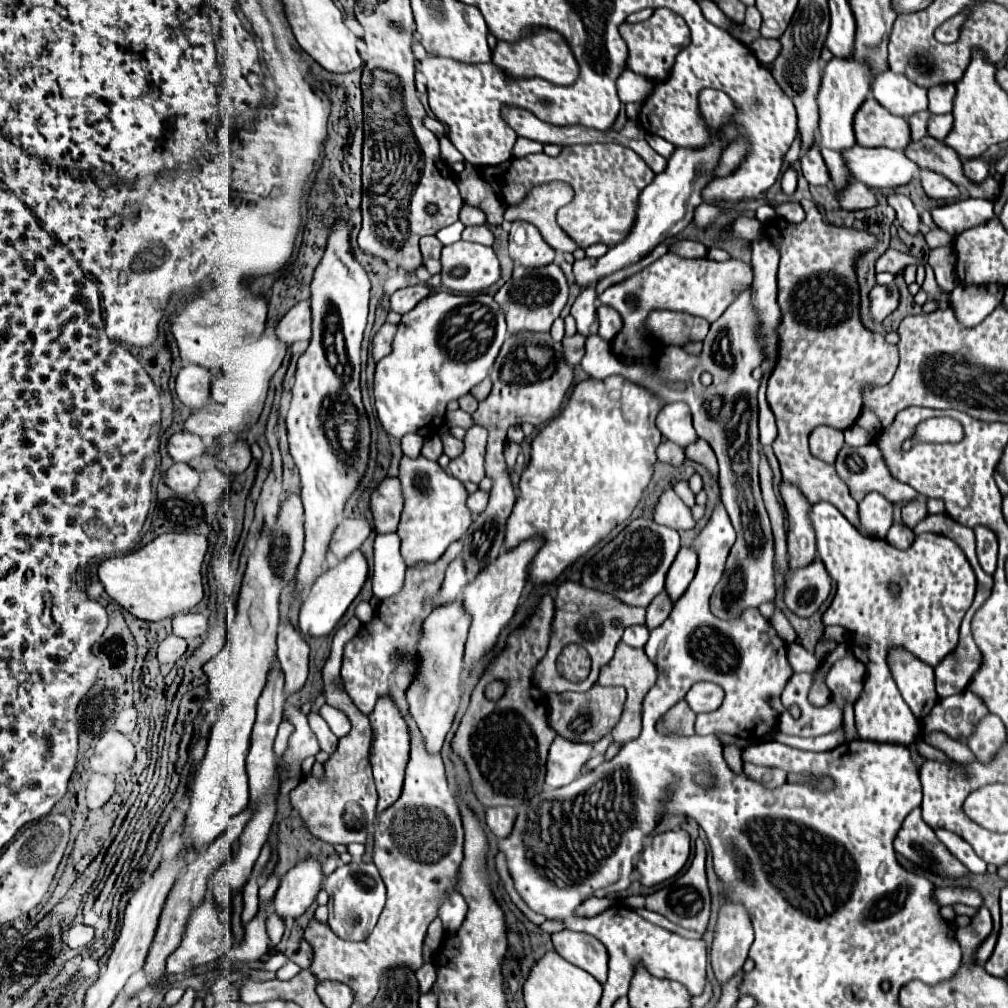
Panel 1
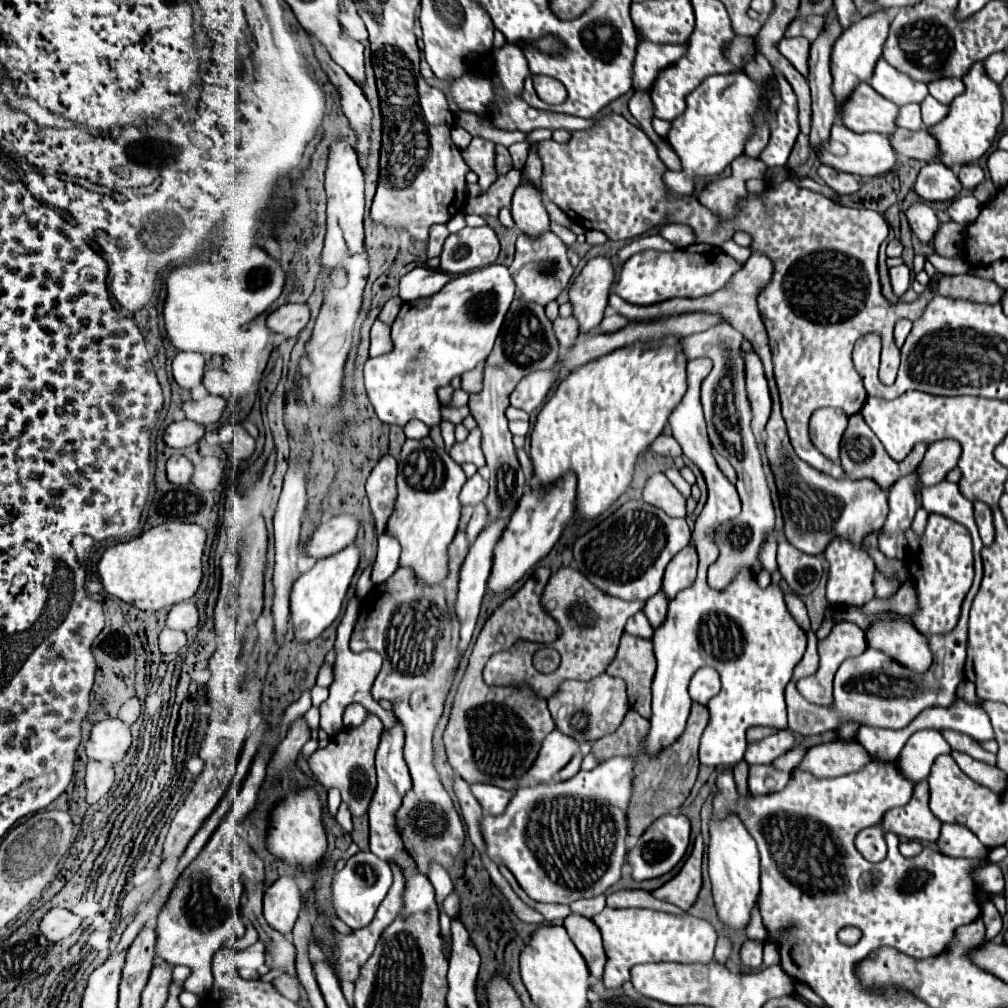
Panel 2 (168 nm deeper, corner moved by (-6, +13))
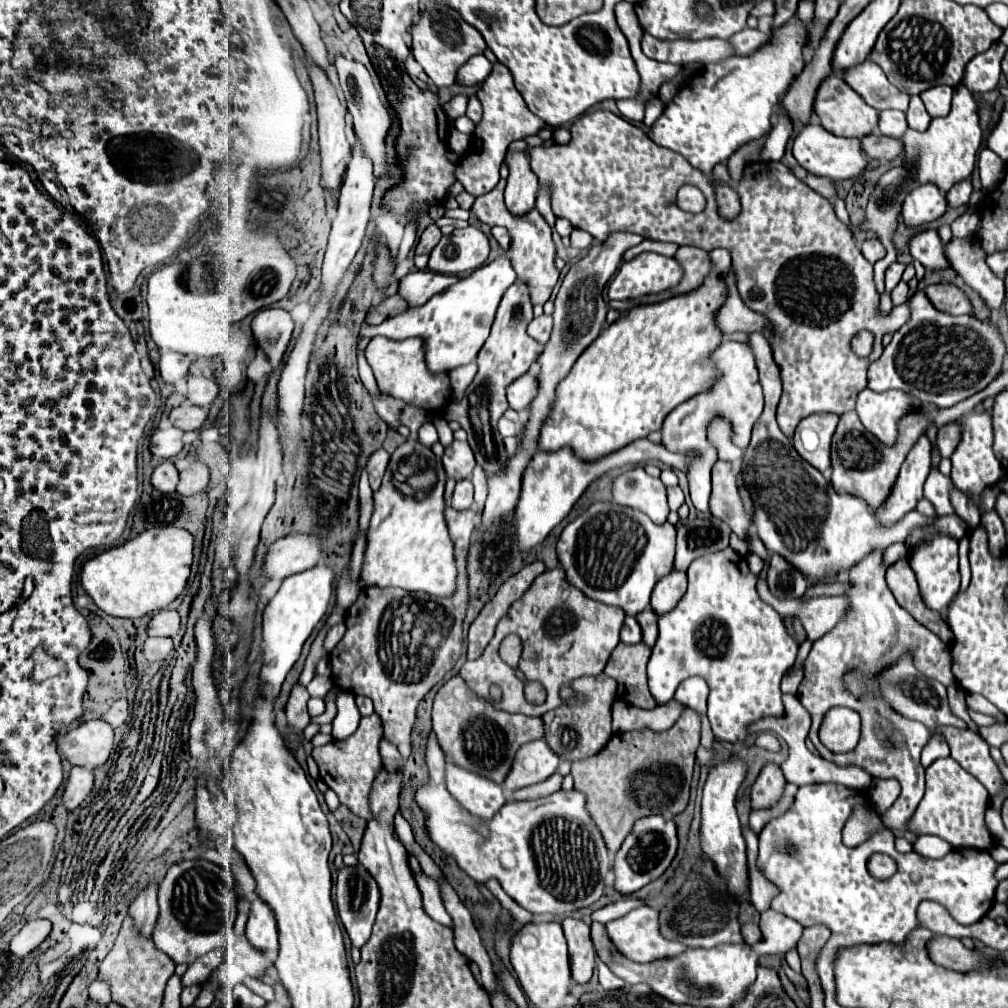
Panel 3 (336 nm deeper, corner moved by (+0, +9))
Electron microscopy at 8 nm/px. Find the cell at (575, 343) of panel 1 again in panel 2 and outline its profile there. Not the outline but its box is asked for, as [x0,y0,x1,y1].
[552,317,578,349]

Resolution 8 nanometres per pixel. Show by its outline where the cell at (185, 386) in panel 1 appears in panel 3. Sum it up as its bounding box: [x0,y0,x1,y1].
[160,353,190,383]

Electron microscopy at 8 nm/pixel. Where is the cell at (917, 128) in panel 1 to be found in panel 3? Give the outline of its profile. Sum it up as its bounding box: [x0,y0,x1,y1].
[878,111,908,139]

